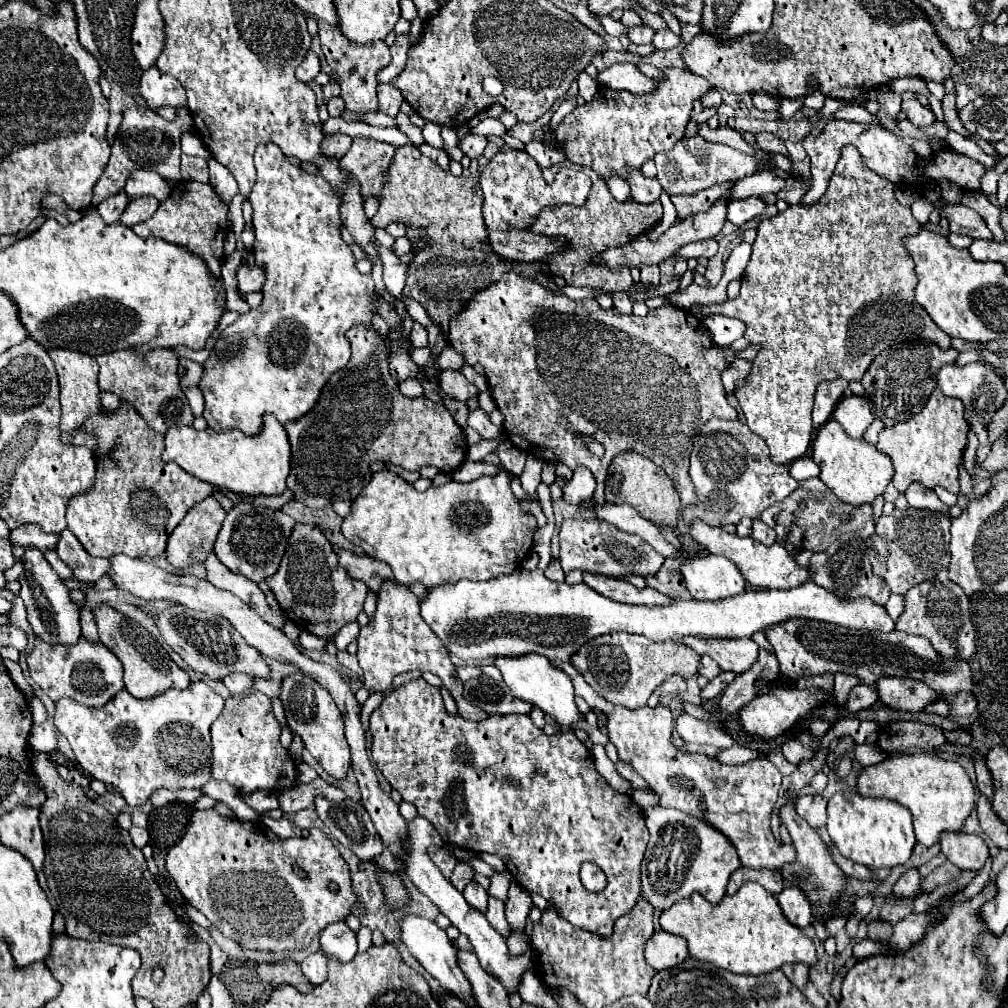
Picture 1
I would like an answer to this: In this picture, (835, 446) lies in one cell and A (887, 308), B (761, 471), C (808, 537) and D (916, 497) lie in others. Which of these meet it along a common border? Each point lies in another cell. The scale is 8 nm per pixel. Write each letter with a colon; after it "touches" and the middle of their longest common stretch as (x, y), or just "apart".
A: touches (811, 441)
B: apart
C: touches (839, 498)
D: apart

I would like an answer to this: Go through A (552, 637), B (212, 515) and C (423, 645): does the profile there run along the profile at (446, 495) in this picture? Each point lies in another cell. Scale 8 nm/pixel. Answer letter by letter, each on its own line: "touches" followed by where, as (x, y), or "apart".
A: touches (474, 580)
B: apart
C: touches (400, 582)

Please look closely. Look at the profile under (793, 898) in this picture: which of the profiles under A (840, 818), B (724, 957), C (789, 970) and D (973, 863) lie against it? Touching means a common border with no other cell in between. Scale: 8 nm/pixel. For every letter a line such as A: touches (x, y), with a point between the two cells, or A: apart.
A: apart
B: touches (785, 915)
C: apart
D: apart

